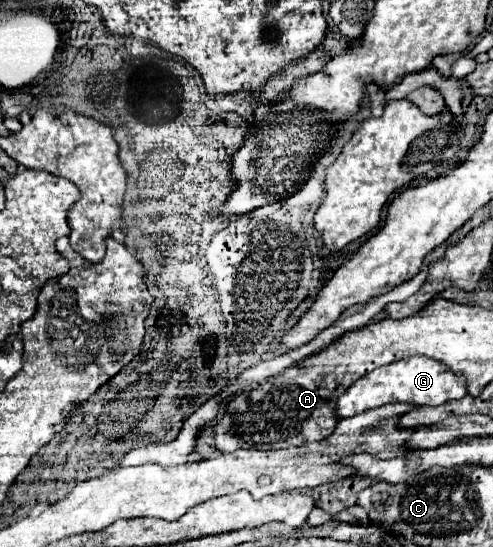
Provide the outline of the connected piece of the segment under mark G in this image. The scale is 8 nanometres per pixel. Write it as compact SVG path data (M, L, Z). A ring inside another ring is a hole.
M410 356L410 358L396 360L388 366L376 368L374 372L356 380L340 396L340 400L336 404L336 414L340 420L352 418L360 412L380 408L390 402L406 402L406 404L414 404L414 406L440 406L448 400L466 396L468 394L466 388L468 388L466 380L462 376L456 376L446 364L442 364L434 358L426 358L426 356Z

